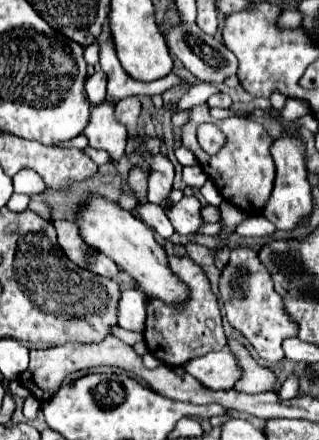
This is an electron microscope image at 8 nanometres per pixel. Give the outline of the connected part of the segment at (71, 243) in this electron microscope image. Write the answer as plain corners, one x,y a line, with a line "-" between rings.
53,221
57,235
59,235
59,245
65,251
65,255
79,267
89,269
97,275
105,275
105,277
115,277
119,273
115,261
111,261
109,257
103,257
101,253
95,253
83,239
79,233
79,225
77,221

